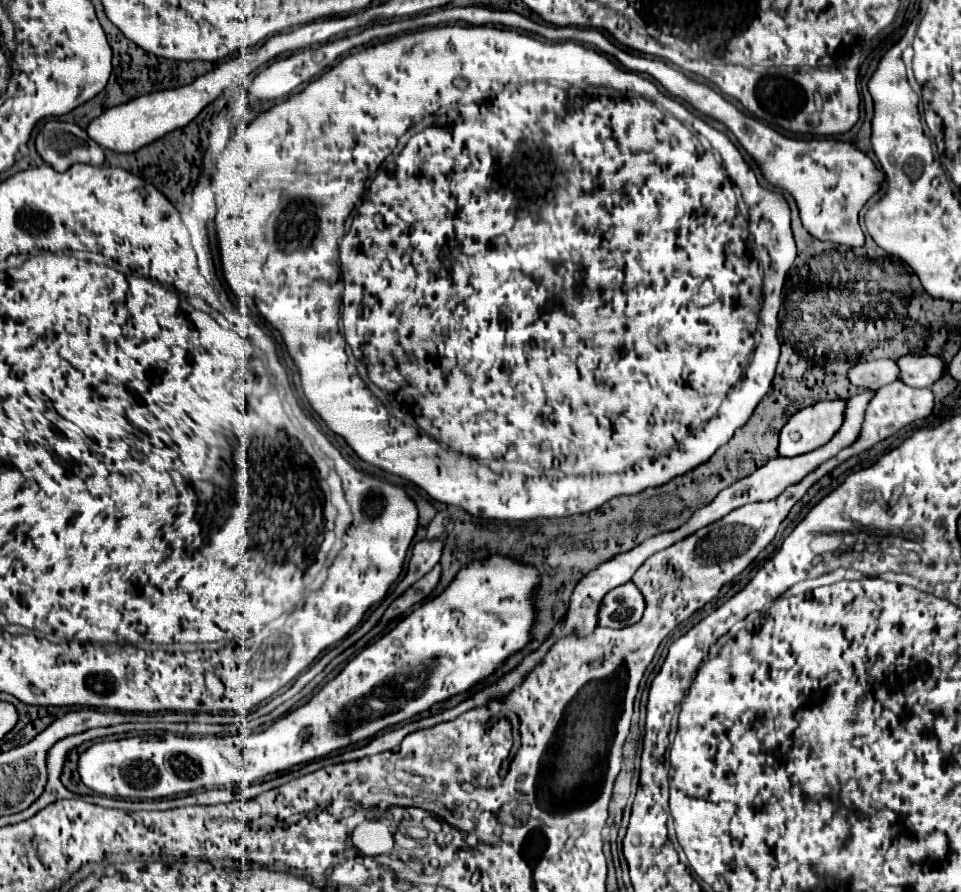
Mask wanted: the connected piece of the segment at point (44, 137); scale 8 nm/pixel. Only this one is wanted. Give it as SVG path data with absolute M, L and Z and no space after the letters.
M54 119L46 121L40 127L34 145L44 163L58 173L66 171L74 163L86 163L94 167L104 163L104 151L100 145L88 139L88 133L76 123Z

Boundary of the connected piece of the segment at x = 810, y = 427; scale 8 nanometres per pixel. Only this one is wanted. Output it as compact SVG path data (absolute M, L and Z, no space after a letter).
M818 401L794 413L780 431L778 455L796 457L822 447L840 429L842 411L844 401Z

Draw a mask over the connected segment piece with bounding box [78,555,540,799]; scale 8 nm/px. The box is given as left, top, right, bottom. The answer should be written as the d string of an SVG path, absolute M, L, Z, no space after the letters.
M490 555L488 559L474 559L470 561L466 567L460 569L460 573L456 575L456 579L446 587L446 591L426 603L422 603L418 609L410 611L390 633L386 633L384 637L380 637L376 643L368 645L366 649L362 649L332 681L328 681L306 705L298 707L288 712L284 717L280 717L272 727L268 727L266 731L262 733L252 733L248 737L244 735L232 735L232 737L180 737L180 735L172 735L172 733L164 733L160 737L148 737L148 739L142 739L142 737L126 737L126 739L118 739L118 741L102 741L102 743L96 743L92 745L90 749L86 749L82 755L80 755L80 761L78 761L78 771L80 771L80 777L82 777L82 783L86 787L90 787L92 791L96 793L102 793L102 795L108 795L108 797L122 797L122 799L162 799L162 797L172 797L172 795L180 795L180 793L190 793L190 791L198 791L198 789L214 789L214 787L230 787L230 785L250 785L254 781L258 781L260 777L266 777L270 773L286 773L290 771L292 767L296 765L304 765L304 763L310 763L314 759L320 759L320 757L326 757L328 753L336 751L336 749L344 749L348 745L354 745L354 743L360 743L364 739L370 739L374 737L378 731L386 729L386 727L394 727L426 709L430 709L434 703L440 703L444 699L450 699L452 695L458 695L458 693L464 693L468 691L474 683L478 683L480 679L492 675L512 653L520 651L528 641L530 641L530 629L534 625L534 605L532 605L532 599L530 595L536 591L538 587L538 581L540 581L540 575L536 569L532 567L526 567L522 563L516 563L504 555Z

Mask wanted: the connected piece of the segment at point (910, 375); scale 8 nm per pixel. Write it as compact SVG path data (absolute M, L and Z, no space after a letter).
M904 355L896 359L900 367L900 381L910 387L930 387L944 371L942 359L932 355Z

